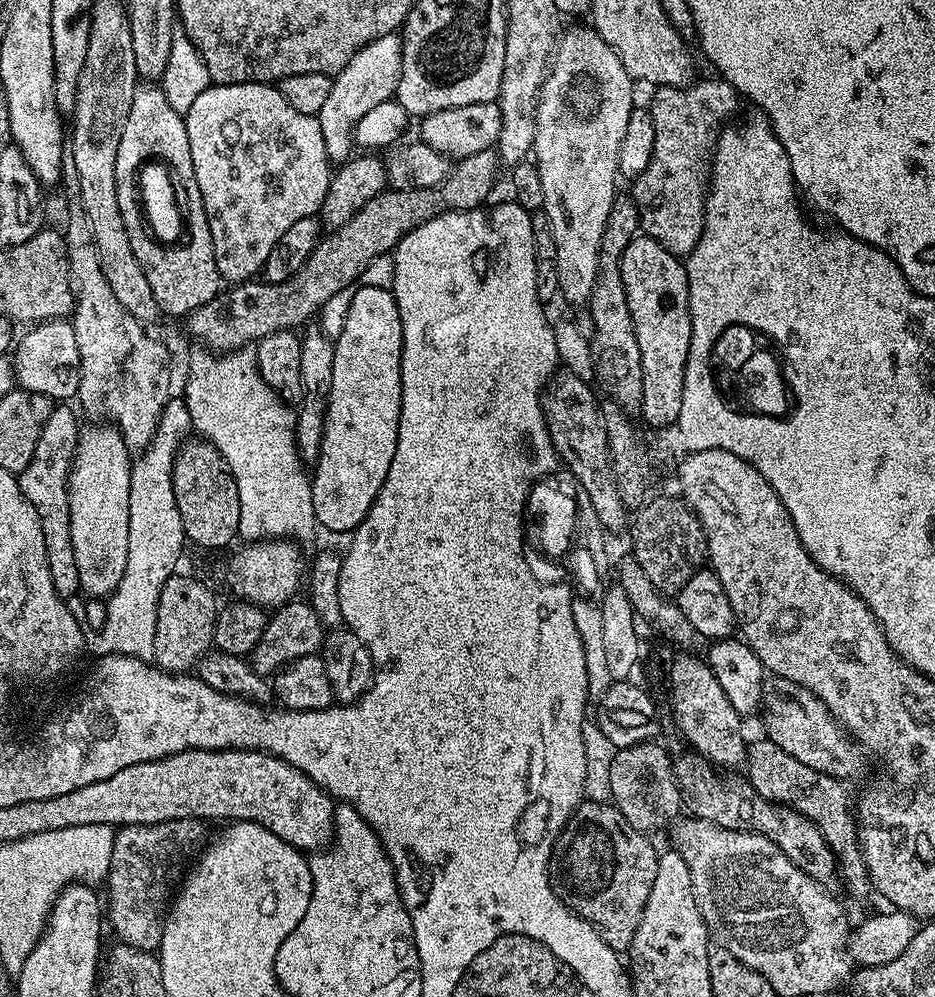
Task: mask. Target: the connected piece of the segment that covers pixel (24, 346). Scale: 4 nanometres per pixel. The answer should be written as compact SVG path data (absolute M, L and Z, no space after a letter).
M67 319L50 320L27 329L14 348L17 385L25 392L51 396L53 401L68 402L80 391L80 358L78 341Z

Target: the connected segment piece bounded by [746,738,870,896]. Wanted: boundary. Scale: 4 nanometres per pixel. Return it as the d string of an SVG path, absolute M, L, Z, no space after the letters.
M761 738L747 745L746 748L747 779L752 781L754 790L762 794L762 798L774 804L786 804L798 810L806 818L810 818L820 828L826 838L828 847L836 856L839 879L848 883L848 888L856 896L864 896L870 892L870 881L864 855L860 849L860 839L856 833L857 821L854 819L854 808L848 805L848 792L845 785L834 776L814 770L806 766L806 762L798 762L798 758L790 758L782 746L774 741Z

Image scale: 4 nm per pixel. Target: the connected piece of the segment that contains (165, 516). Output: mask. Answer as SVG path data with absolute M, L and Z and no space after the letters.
M137 463L133 467L130 478L130 546L126 570L117 588L107 597L106 626L102 626L102 630L90 640L90 648L92 644L93 650L100 656L136 656L139 660L151 661L156 655L154 634L158 622L158 594L162 594L162 586L177 571L182 529L175 507L156 508L156 488L152 484L144 484L147 476L146 465Z

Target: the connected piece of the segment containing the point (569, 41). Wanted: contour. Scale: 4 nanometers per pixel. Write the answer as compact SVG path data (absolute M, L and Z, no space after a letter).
M592 26L565 27L561 31L552 53L548 75L540 88L540 99L536 101L534 160L542 178L542 211L548 216L556 247L559 295L562 298L564 296L568 304L587 305L590 290L594 290L602 230L606 226L610 206L618 195L618 150L622 146L622 137L626 135L626 122L630 122L630 114L634 107L632 87L634 81L623 69L618 55Z

